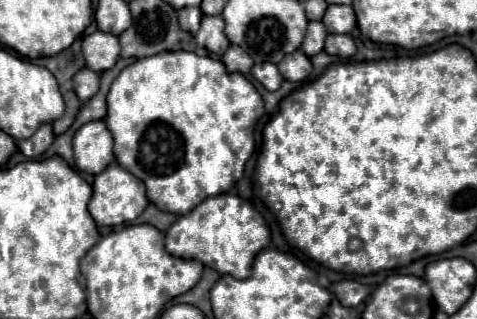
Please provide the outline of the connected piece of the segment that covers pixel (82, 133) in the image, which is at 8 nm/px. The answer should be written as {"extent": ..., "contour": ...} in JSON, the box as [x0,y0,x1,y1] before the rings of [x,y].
{"extent":[72,121,114,175],"contour":[[[94,121],[80,127],[72,139],[72,149],[76,169],[90,175],[102,173],[114,161],[112,135],[106,131],[104,121]]]}

